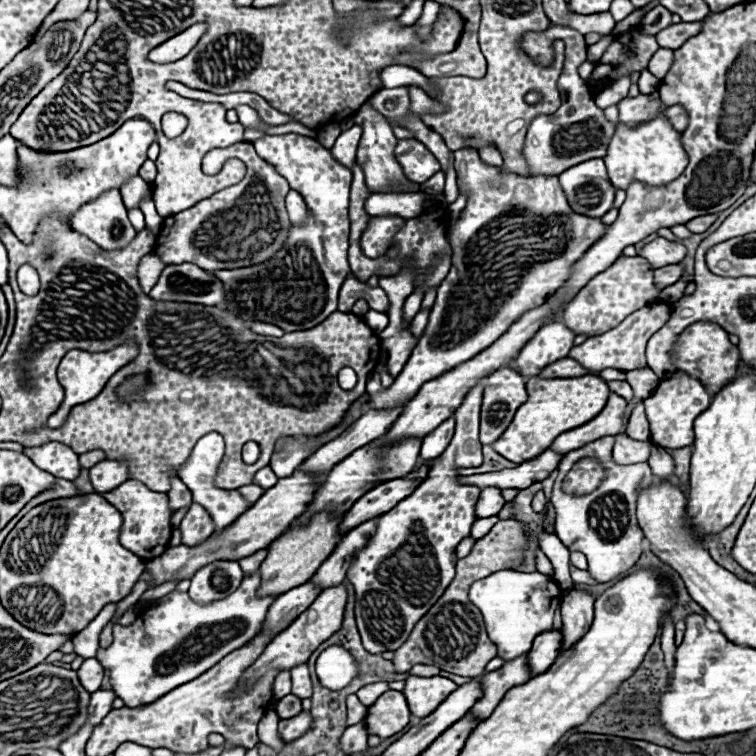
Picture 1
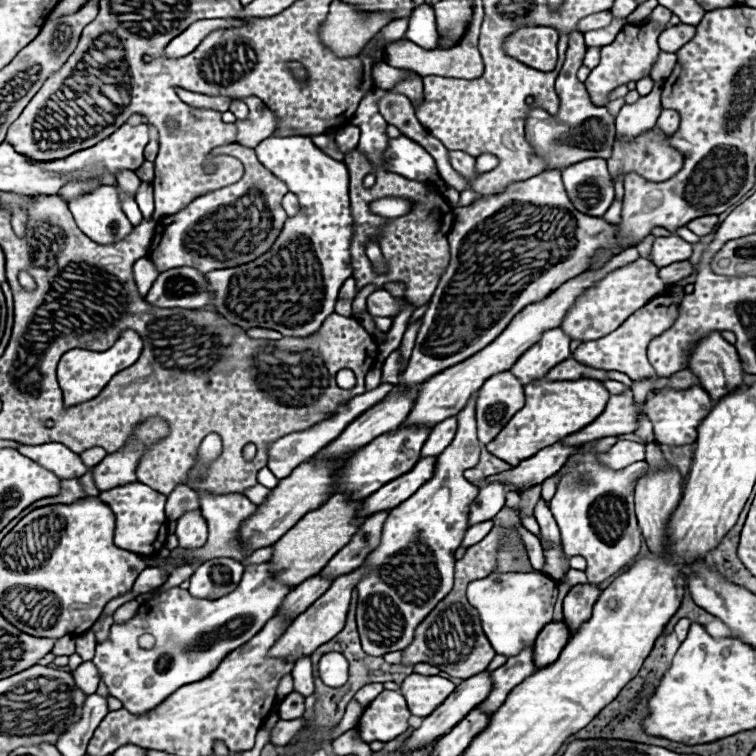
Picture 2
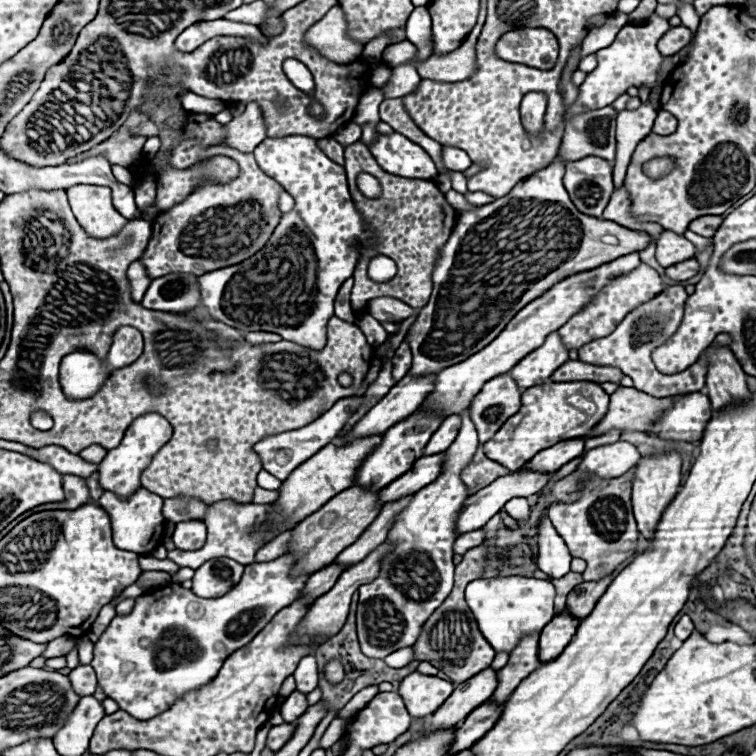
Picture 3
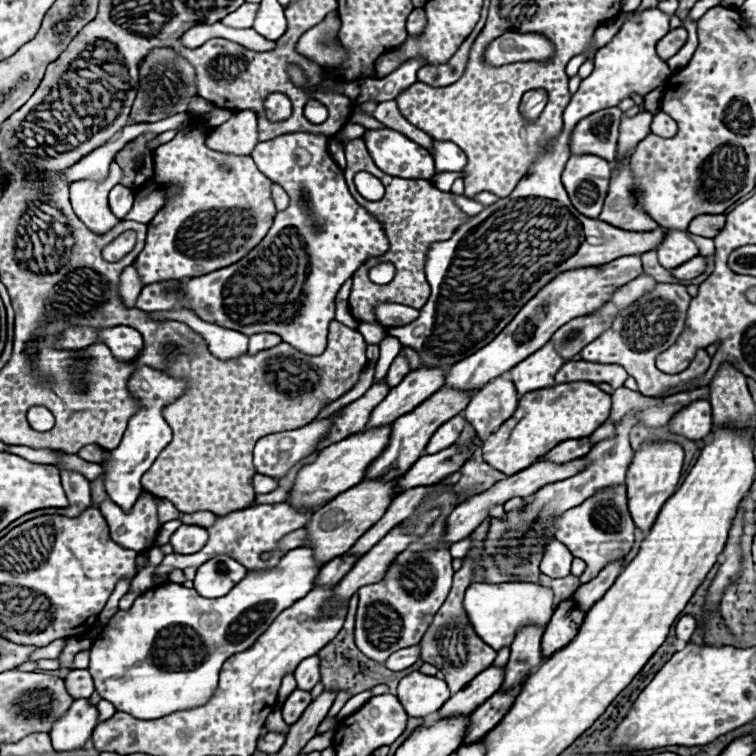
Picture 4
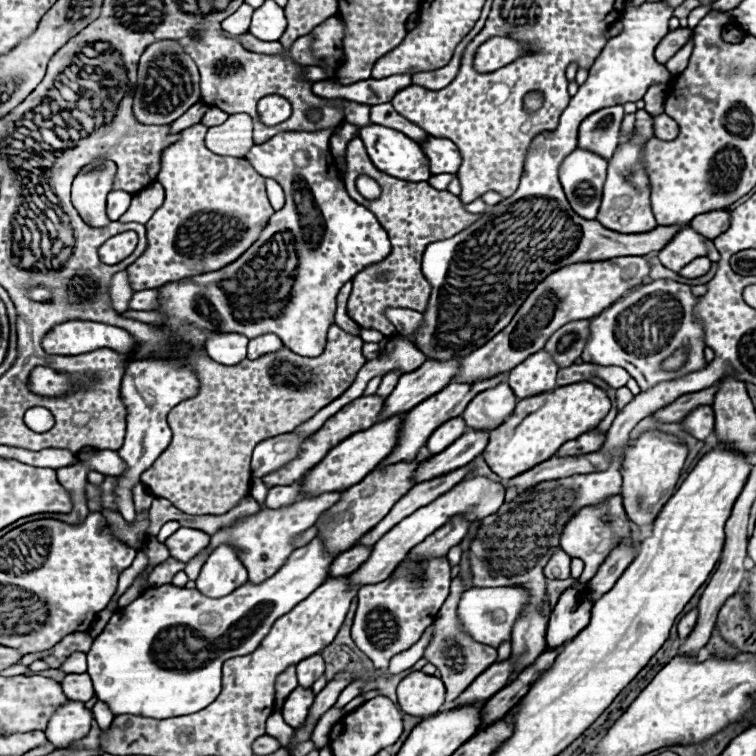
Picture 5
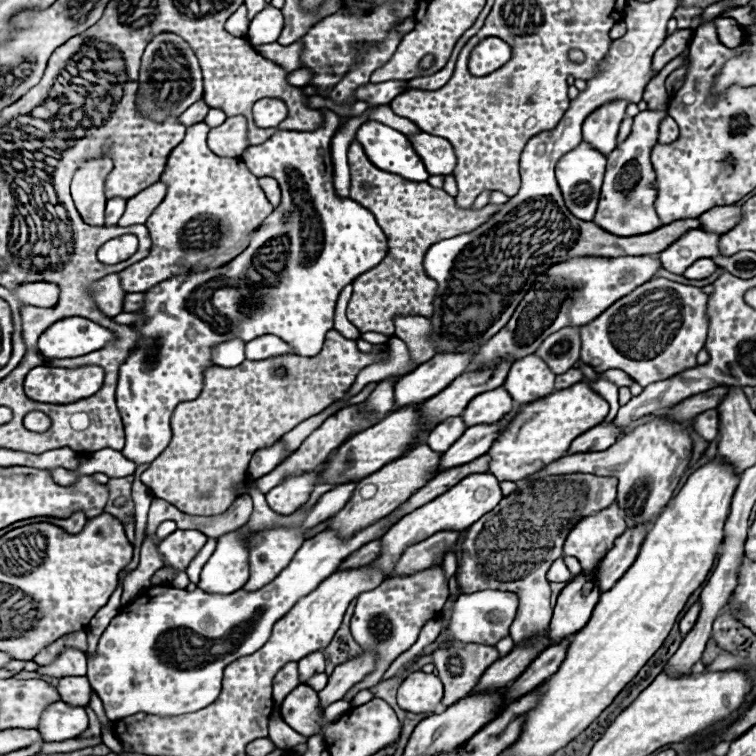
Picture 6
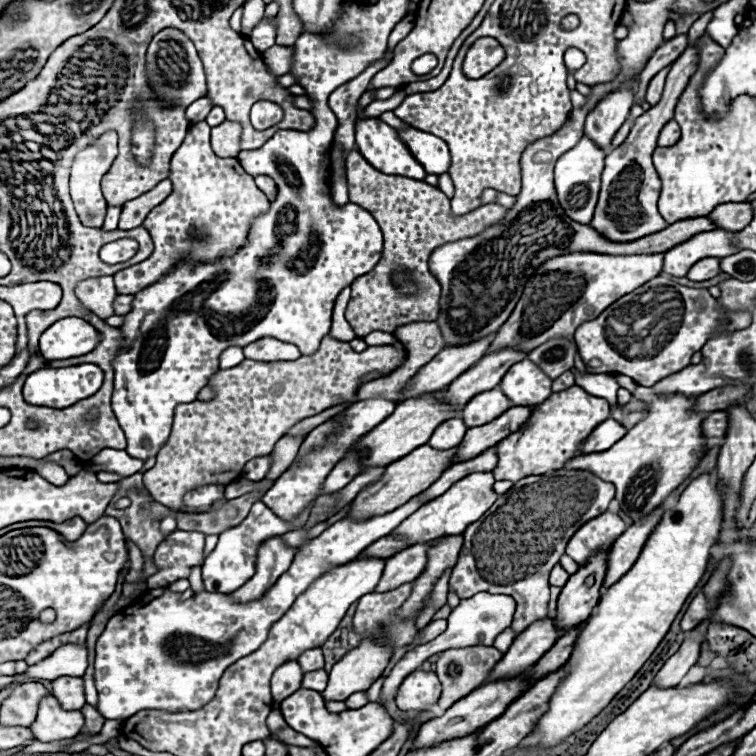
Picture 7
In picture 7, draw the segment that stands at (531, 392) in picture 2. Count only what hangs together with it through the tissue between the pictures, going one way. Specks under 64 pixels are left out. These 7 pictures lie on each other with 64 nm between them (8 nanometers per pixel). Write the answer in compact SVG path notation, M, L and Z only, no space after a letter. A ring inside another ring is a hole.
M574 386L566 392L552 392L548 400L532 408L526 424L496 444L498 464L492 470L496 480L518 482L526 476L546 474L548 470L562 468L570 458L580 454L580 442L606 418L610 418L610 406L604 398L588 394L584 388Z

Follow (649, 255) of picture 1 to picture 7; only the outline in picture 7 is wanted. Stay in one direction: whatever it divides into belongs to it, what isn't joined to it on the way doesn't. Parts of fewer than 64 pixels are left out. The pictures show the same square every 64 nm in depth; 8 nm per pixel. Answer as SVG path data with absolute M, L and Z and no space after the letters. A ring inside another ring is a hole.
M710 230L694 234L686 242L680 242L678 246L664 252L664 272L670 276L684 278L694 260L705 257L724 258L730 256L732 252L738 252L738 248L730 244L732 234L734 232L726 230Z

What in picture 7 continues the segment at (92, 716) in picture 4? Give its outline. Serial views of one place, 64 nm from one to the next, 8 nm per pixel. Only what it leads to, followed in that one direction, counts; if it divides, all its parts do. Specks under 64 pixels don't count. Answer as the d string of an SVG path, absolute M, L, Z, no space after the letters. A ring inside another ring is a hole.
M46 696L40 702L38 718L30 726L36 740L54 742L68 740L80 734L84 728L84 716L80 710L64 710L54 696Z

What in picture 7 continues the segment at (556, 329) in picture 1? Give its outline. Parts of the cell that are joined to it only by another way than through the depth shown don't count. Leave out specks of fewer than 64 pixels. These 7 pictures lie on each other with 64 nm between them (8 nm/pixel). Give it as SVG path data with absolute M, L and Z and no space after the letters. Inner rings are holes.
M526 358L506 372L498 388L510 398L514 406L536 406L552 394L550 386L552 380L542 370L538 370L532 360Z

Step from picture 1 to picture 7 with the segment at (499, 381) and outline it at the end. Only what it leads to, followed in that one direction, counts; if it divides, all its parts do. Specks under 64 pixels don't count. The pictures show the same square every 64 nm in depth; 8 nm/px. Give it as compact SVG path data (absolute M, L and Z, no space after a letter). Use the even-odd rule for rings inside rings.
M498 388L490 392L482 392L470 400L462 410L462 420L468 428L488 424L490 420L496 420L506 408L512 408L510 400L506 400L504 392L498 392Z

